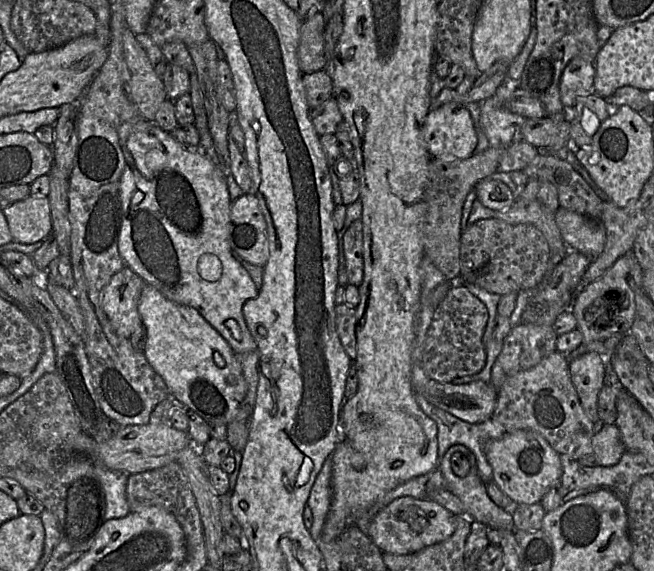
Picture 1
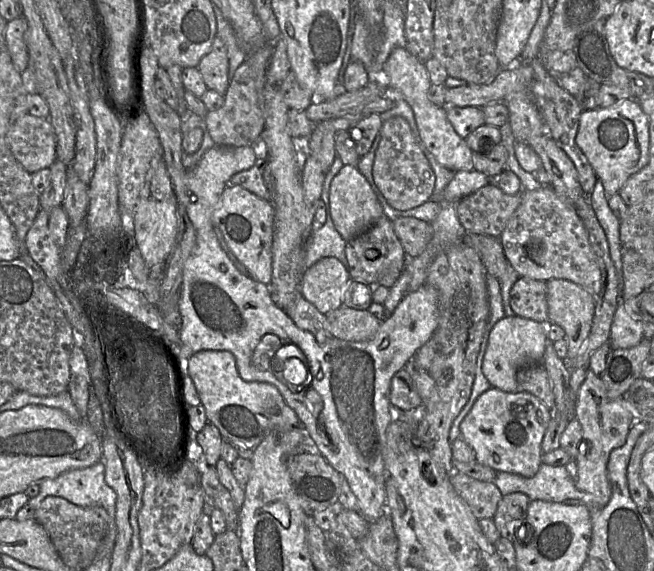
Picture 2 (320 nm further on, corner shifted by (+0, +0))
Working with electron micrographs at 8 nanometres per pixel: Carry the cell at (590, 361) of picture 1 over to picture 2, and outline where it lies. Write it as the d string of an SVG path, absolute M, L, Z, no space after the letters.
M589 368L579 389L576 399L576 419L582 428L583 439L579 444L579 453L575 459L577 489L588 494L599 508L604 507L611 497L611 484L607 477L607 463L611 451L624 445L632 426L631 408L622 398L608 397L605 385L600 376Z

